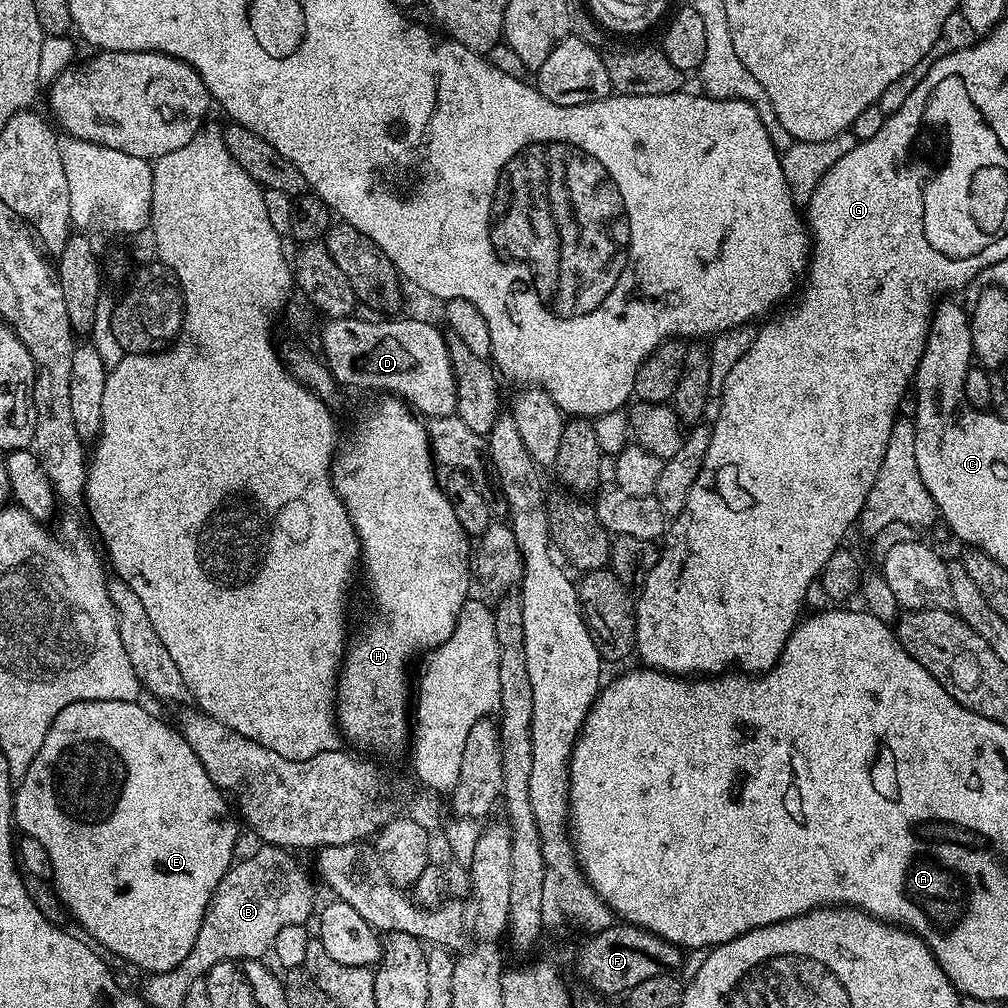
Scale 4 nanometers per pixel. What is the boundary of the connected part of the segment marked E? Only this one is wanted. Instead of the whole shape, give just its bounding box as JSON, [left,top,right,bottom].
[12,700,241,974]

